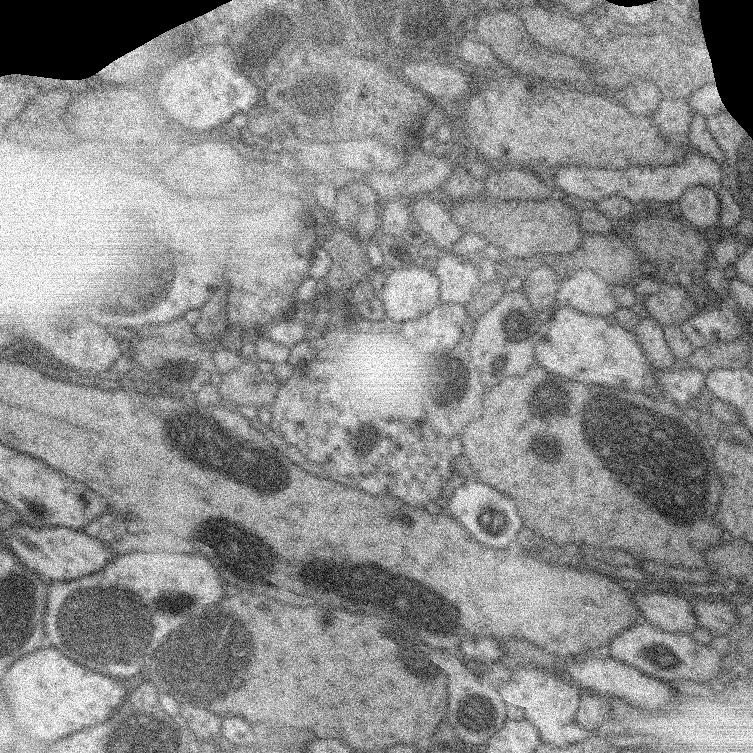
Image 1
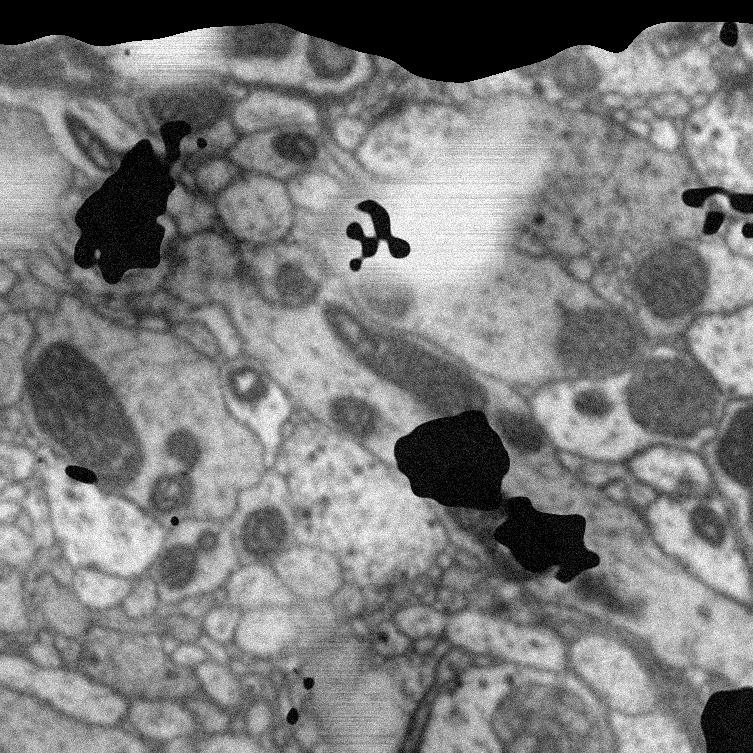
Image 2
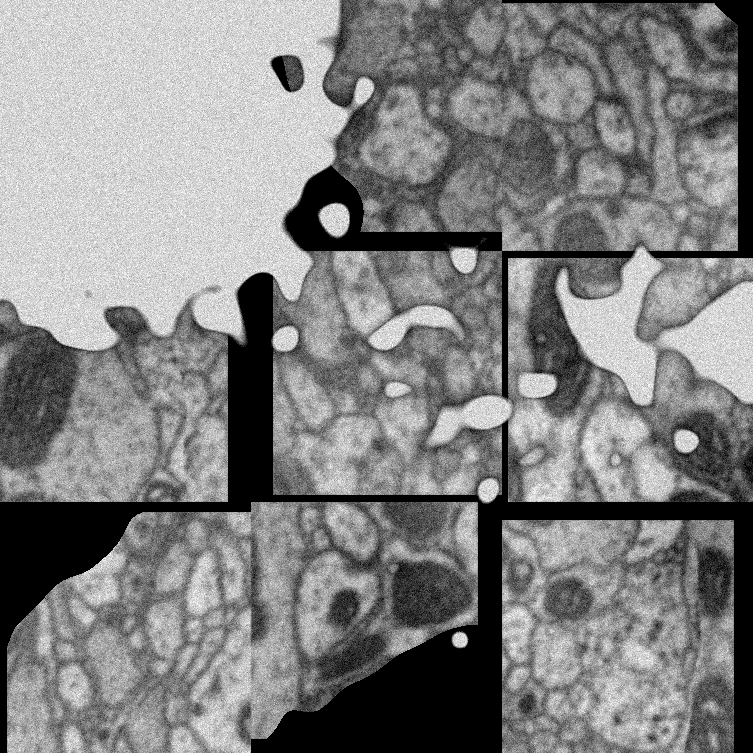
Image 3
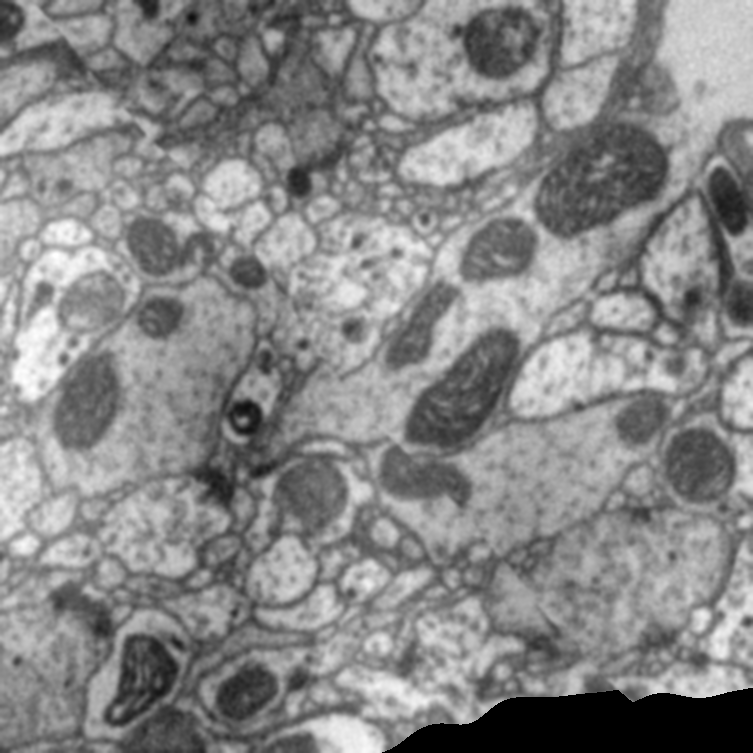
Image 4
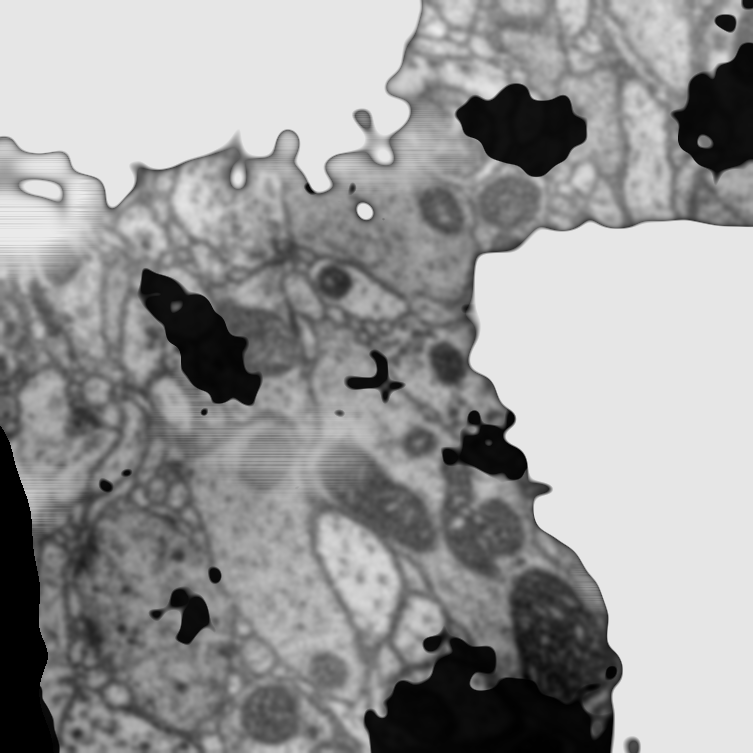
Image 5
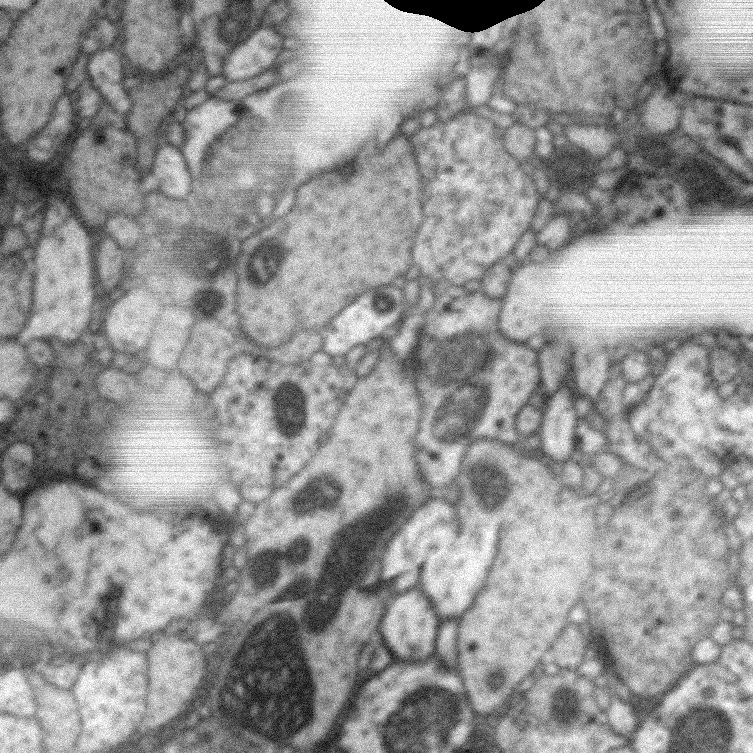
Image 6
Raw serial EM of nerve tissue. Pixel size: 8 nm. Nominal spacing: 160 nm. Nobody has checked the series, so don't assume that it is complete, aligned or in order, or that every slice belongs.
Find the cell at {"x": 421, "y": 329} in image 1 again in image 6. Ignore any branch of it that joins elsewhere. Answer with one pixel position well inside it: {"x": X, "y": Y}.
{"x": 173, "y": 330}

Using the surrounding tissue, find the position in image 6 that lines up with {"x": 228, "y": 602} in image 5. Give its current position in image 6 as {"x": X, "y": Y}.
{"x": 586, "y": 588}

